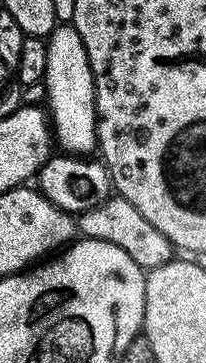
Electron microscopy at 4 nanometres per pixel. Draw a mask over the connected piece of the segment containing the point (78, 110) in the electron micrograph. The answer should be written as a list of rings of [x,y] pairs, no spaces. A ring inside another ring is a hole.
[[[70,24],[57,25],[56,29],[48,35],[46,48],[46,72],[42,83],[42,90],[48,93],[47,113],[50,115],[50,125],[54,135],[54,142],[61,151],[70,154],[88,156],[97,149],[96,140],[96,93],[90,60],[86,56],[86,44],[82,44],[82,36]]]

